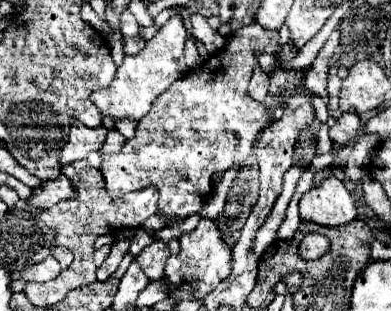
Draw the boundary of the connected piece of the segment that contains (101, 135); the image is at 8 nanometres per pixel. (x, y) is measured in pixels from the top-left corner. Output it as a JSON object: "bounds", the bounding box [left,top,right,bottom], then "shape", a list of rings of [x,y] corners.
{"bounds":[60,121,106,167],"shape":[[[78,121],[72,123],[70,129],[70,139],[62,149],[62,157],[60,157],[60,167],[70,165],[76,159],[84,159],[90,151],[100,151],[104,139],[106,139],[106,129],[100,125],[96,129],[90,127],[82,127]]]}

